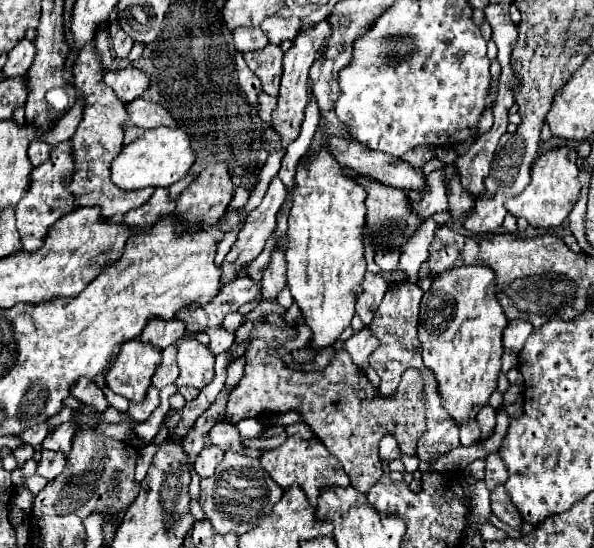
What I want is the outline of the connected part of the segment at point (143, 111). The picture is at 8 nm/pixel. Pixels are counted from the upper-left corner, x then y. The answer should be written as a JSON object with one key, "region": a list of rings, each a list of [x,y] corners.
{"region":[[[134,99],[132,103],[126,105],[126,109],[128,109],[130,119],[124,125],[124,145],[132,143],[134,139],[138,139],[148,129],[156,129],[162,125],[170,127],[170,129],[176,127],[176,121],[158,103]]]}

